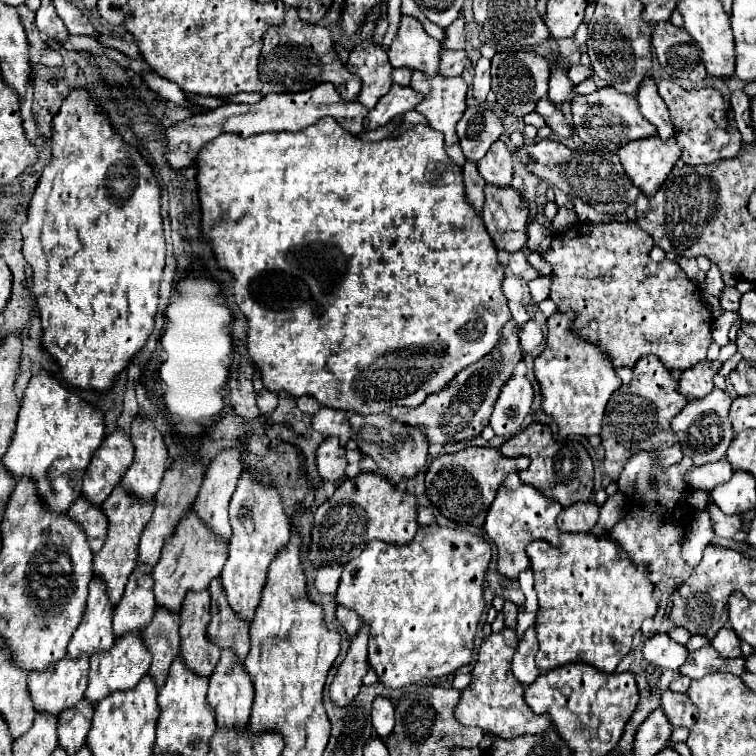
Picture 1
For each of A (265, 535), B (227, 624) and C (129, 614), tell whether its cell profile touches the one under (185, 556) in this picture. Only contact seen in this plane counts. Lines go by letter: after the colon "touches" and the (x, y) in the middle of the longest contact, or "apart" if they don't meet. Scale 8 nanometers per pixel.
A: touches (226, 558)
B: touches (211, 580)
C: touches (153, 586)

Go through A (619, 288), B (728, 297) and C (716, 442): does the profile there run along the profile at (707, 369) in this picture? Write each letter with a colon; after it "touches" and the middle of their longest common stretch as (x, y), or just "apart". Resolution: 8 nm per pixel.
A: touches (695, 364)
B: apart
C: touches (703, 396)

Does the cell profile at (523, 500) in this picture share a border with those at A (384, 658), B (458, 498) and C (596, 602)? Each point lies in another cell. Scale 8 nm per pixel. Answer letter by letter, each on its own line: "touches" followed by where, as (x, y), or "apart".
A: touches (489, 541)
B: touches (496, 494)
C: touches (545, 541)

